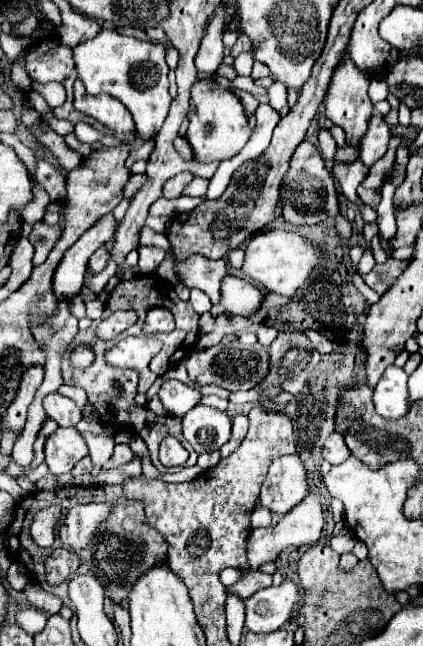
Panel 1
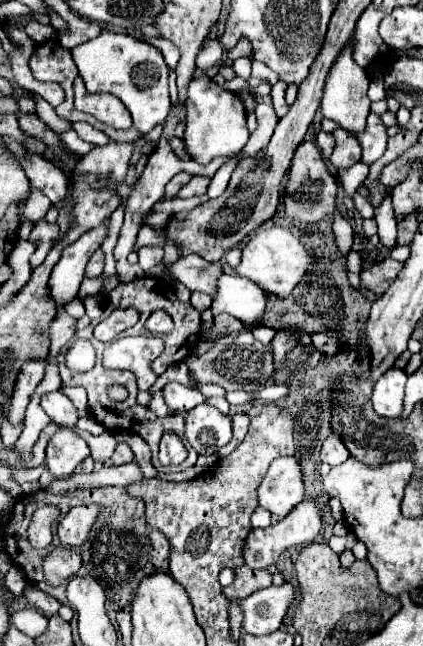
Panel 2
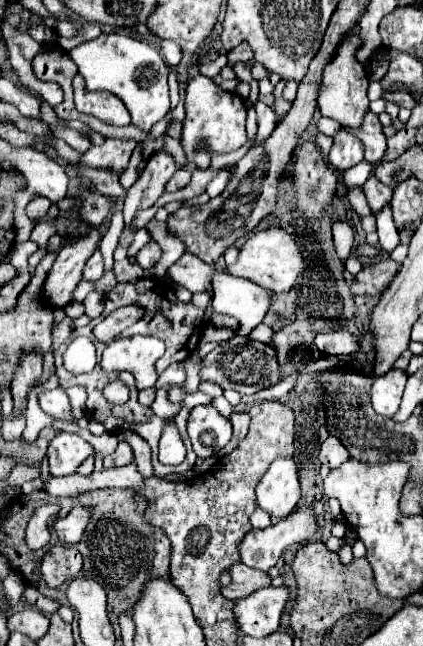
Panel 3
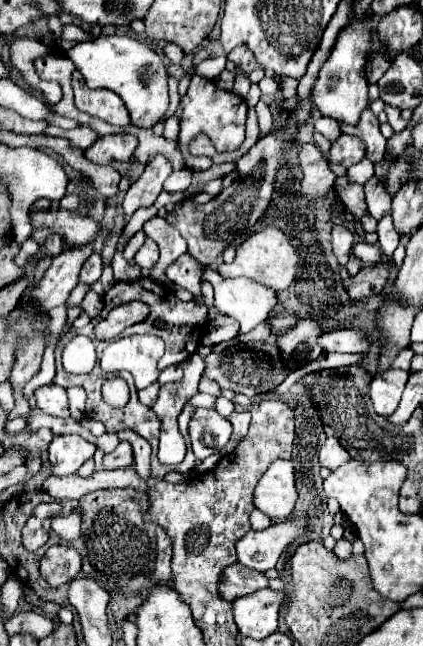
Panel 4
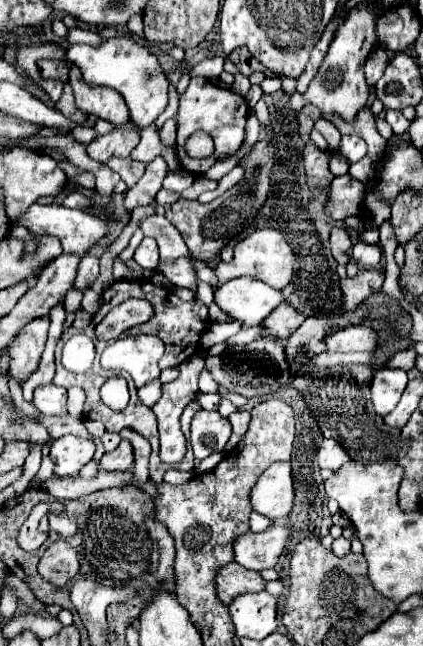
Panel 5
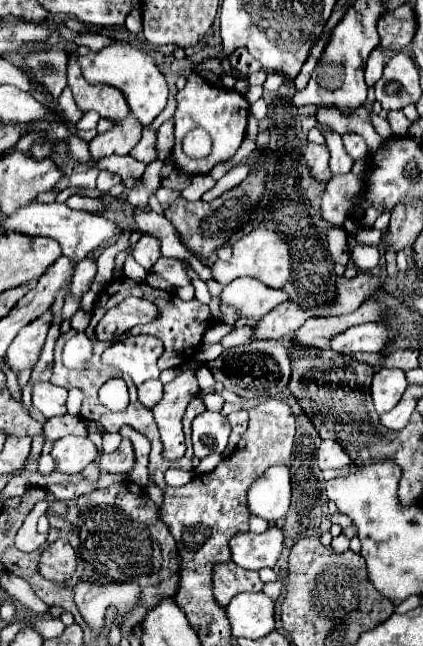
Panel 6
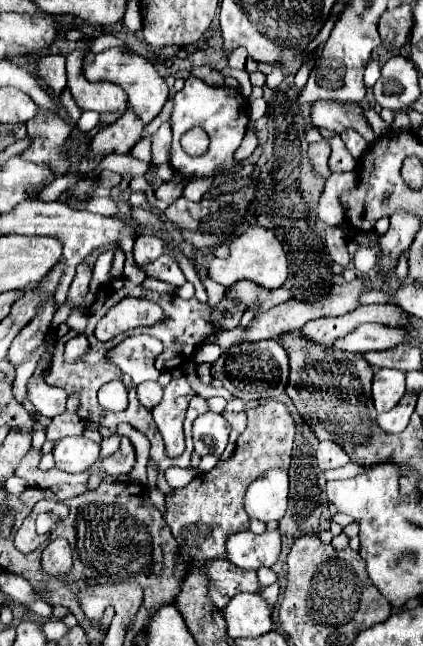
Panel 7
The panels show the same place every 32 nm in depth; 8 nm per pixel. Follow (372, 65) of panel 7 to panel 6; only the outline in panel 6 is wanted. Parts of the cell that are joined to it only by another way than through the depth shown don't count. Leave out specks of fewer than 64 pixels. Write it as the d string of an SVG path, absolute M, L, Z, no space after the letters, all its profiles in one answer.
M377 48L374 49L370 53L364 68L365 82L368 87L373 87L381 78L384 66L384 54Z

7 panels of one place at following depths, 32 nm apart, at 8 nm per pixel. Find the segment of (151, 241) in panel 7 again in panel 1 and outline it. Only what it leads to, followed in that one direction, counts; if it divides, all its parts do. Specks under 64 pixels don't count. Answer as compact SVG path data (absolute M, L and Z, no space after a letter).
M140 246L138 254L140 254L138 268L142 274L152 274L160 266L160 262L164 260L164 250L154 248L154 246Z

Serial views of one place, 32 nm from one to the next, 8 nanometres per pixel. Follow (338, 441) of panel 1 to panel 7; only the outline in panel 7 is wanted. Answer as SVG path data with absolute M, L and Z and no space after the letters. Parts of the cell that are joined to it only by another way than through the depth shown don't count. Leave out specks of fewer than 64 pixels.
M332 440L320 442L320 446L316 450L316 460L318 460L318 468L320 470L340 468L340 466L346 466L350 462L348 454L336 442L332 442Z

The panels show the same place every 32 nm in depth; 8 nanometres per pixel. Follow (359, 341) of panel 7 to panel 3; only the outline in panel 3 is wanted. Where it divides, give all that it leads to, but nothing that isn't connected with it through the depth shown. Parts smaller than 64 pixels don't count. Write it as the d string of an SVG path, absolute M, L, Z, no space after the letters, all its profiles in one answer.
M349 332L318 333L314 342L318 350L327 355L352 354L360 349L359 340Z

